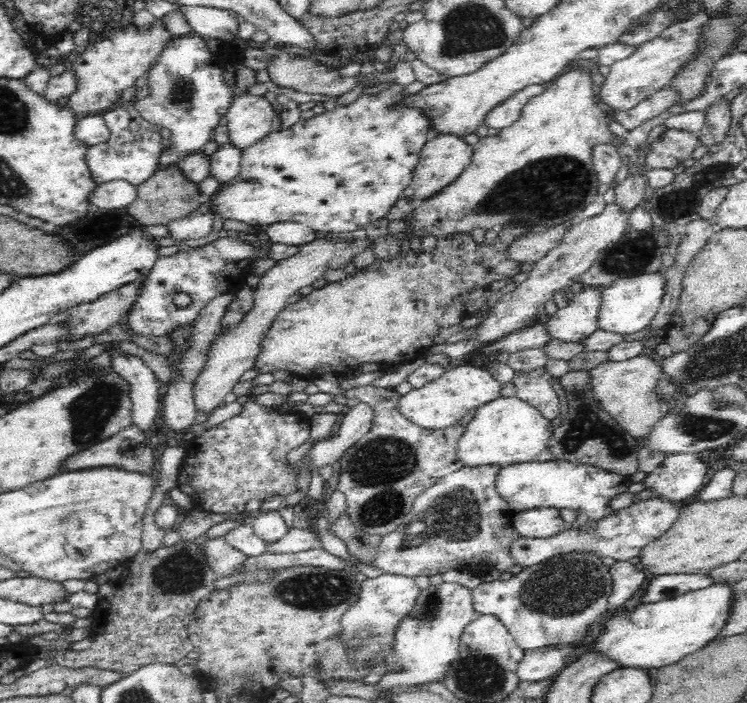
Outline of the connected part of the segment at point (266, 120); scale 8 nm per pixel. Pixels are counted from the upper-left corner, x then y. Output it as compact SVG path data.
M245 93L234 97L227 111L230 142L244 148L271 134L272 102L265 95Z

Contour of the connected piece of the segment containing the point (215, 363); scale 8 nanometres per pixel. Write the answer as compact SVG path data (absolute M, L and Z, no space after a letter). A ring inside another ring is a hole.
M316 239L301 246L296 256L278 261L276 265L264 272L257 286L252 288L250 306L243 312L239 321L223 327L212 342L206 369L194 386L197 411L209 415L224 404L225 396L232 392L232 387L240 381L242 374L256 366L257 357L263 352L274 321L288 306L289 296L296 293L302 286L310 285L314 280L322 278L322 274L330 268L344 267L350 258L354 258L362 248L366 248L368 241L365 239L348 244L340 239Z

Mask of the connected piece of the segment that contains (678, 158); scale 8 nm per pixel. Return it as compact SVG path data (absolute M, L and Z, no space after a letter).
M666 129L666 132L649 146L644 162L650 169L658 167L672 170L684 160L692 158L699 144L700 139L696 133Z

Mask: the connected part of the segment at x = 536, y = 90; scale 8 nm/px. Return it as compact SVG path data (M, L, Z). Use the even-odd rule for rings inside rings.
M530 85L519 90L487 114L485 125L489 128L496 128L496 130L504 130L514 126L520 120L524 107L528 106L534 98L538 98L544 89L545 85Z

